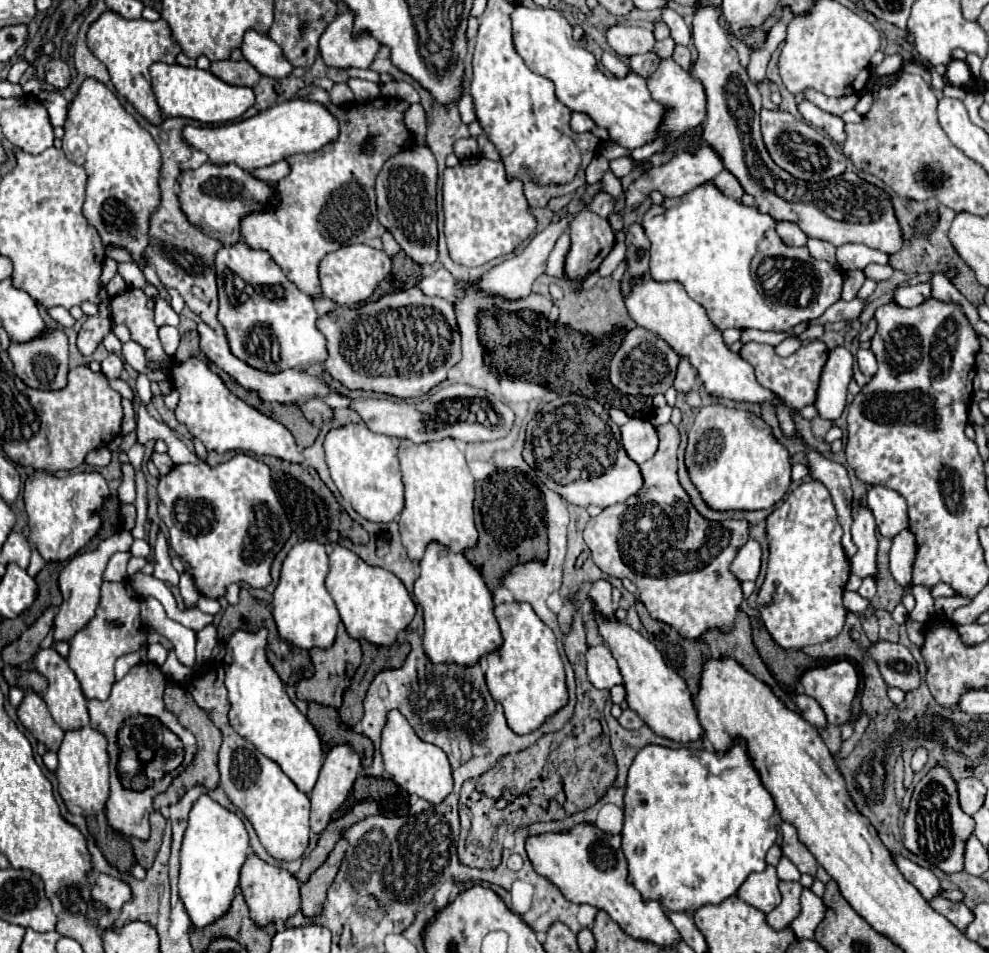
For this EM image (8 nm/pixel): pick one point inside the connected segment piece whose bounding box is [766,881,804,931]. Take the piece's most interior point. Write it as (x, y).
(778, 918)

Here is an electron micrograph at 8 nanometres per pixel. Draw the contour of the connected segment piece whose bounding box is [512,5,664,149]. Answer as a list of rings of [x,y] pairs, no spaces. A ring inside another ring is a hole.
[[[518,5],[512,13],[512,29],[518,55],[534,73],[548,77],[556,85],[556,97],[566,107],[590,115],[598,127],[608,129],[610,139],[628,149],[642,147],[656,137],[664,107],[650,97],[646,79],[636,73],[628,73],[622,79],[604,75],[598,69],[594,55],[576,45],[572,39],[572,25],[560,11],[550,7]]]

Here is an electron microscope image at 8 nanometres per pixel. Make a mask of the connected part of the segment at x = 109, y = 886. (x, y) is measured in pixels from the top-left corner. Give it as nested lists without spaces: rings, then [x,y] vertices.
[[[100,873],[96,877],[92,897],[106,903],[106,909],[110,911],[110,915],[118,915],[118,911],[130,899],[130,895],[132,895],[130,885],[124,879],[116,879],[106,873]]]

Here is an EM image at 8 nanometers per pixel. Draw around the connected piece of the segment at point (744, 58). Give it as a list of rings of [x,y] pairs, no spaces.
[[[728,33],[728,39],[732,41],[732,45],[734,45],[734,49],[738,51],[738,57],[740,57],[740,65],[742,67],[748,67],[748,61],[750,61],[750,49],[748,47],[742,47],[742,43],[738,43],[738,39],[734,39],[730,33]]]

